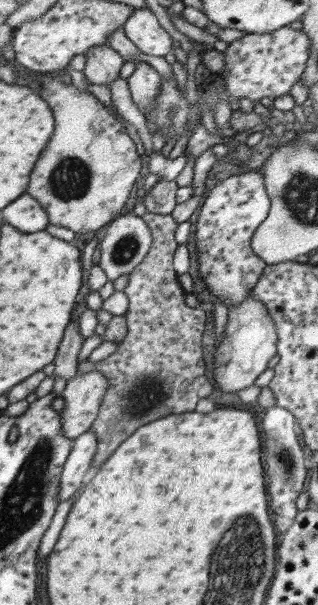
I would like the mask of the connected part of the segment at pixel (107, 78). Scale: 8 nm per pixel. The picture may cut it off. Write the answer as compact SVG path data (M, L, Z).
M108 45L93 46L85 54L86 63L83 73L94 84L109 84L119 78L121 66L125 63L120 56Z

